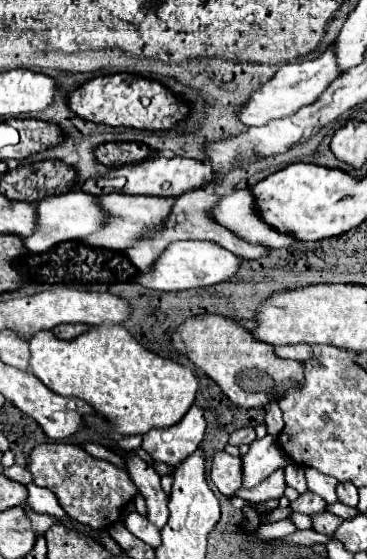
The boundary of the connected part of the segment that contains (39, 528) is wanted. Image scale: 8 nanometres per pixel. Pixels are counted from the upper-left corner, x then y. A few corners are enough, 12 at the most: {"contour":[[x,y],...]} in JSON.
{"contour":[[25,513],[33,525],[35,535],[45,535],[57,519],[53,515]]}

